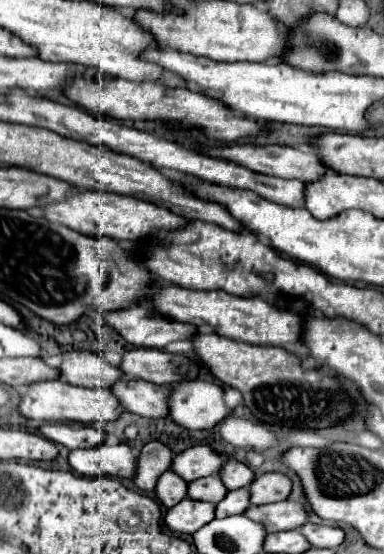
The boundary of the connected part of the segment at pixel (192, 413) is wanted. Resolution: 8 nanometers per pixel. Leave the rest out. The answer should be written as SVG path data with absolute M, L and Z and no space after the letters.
M184 381L172 385L168 417L184 429L212 429L230 415L222 401L222 387L208 381Z

